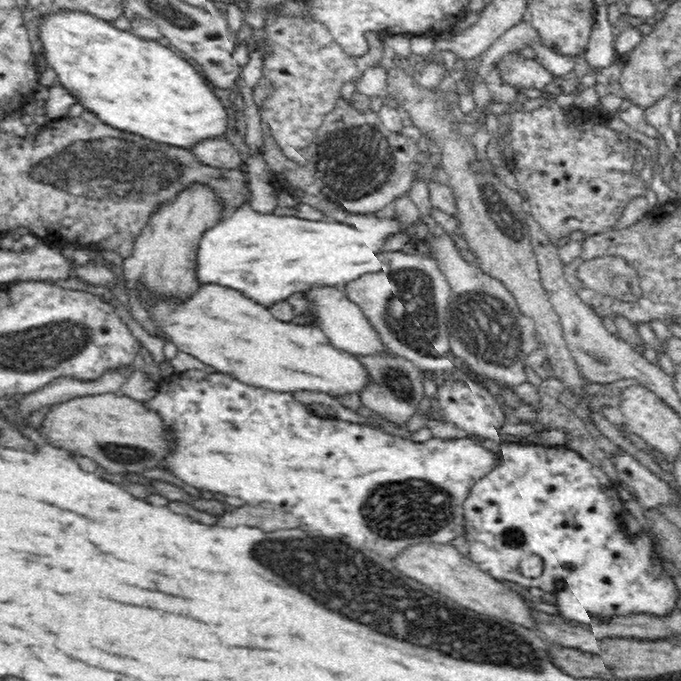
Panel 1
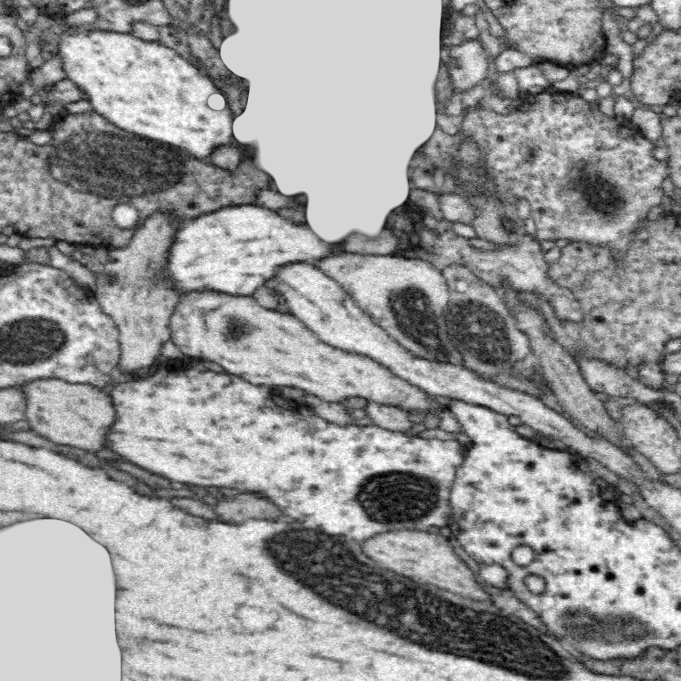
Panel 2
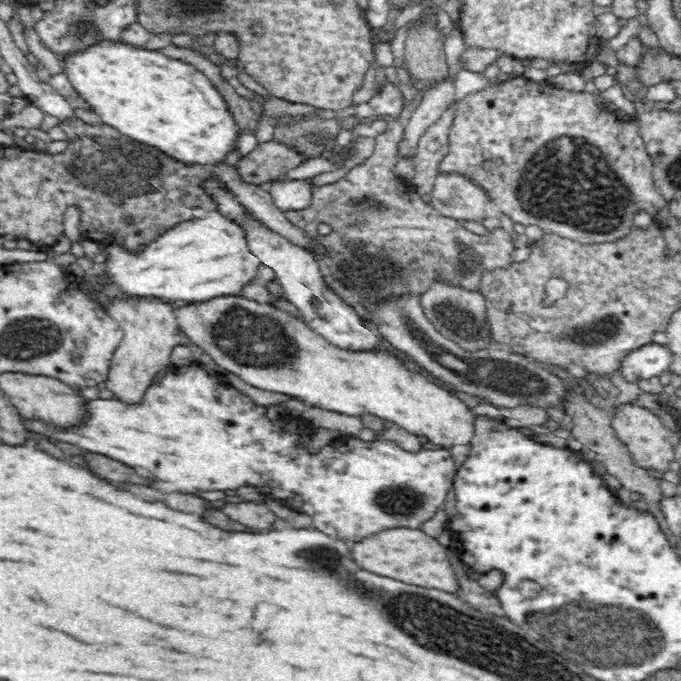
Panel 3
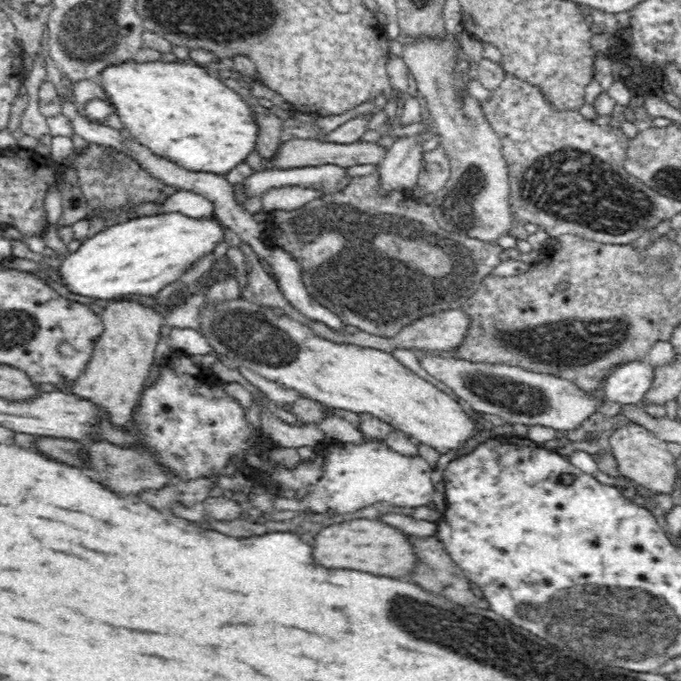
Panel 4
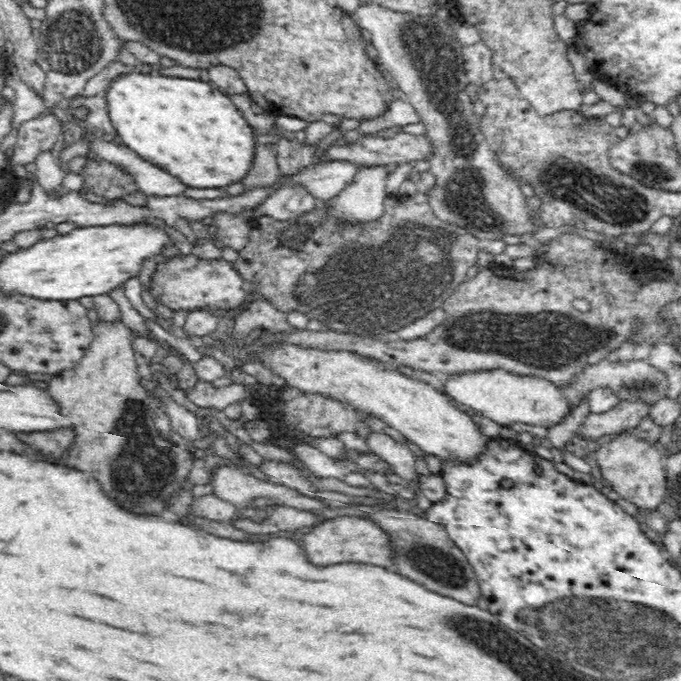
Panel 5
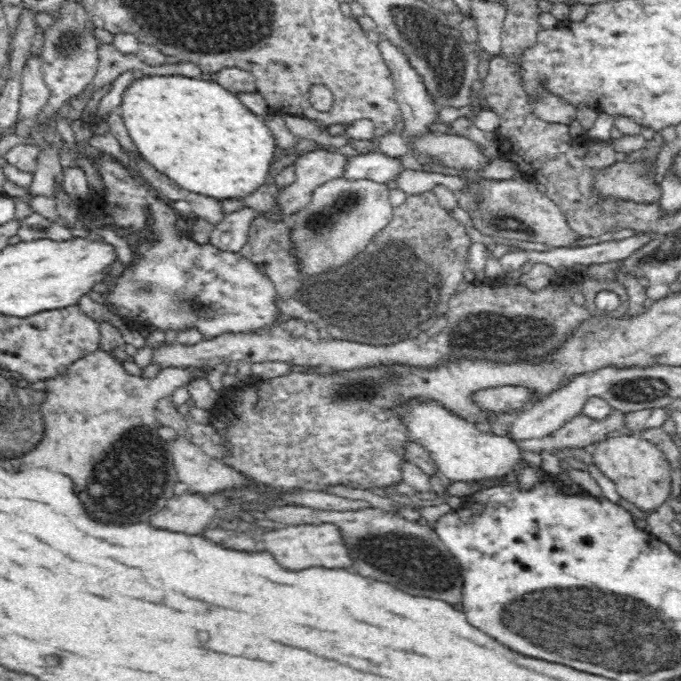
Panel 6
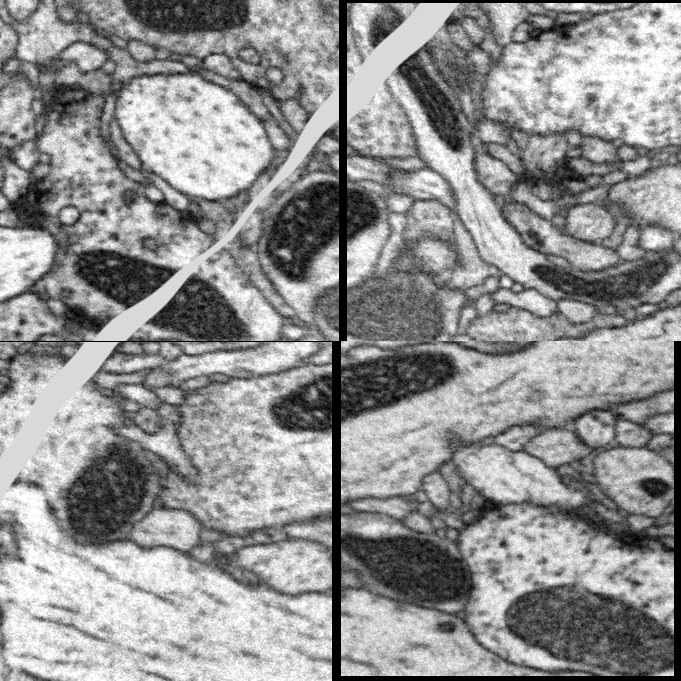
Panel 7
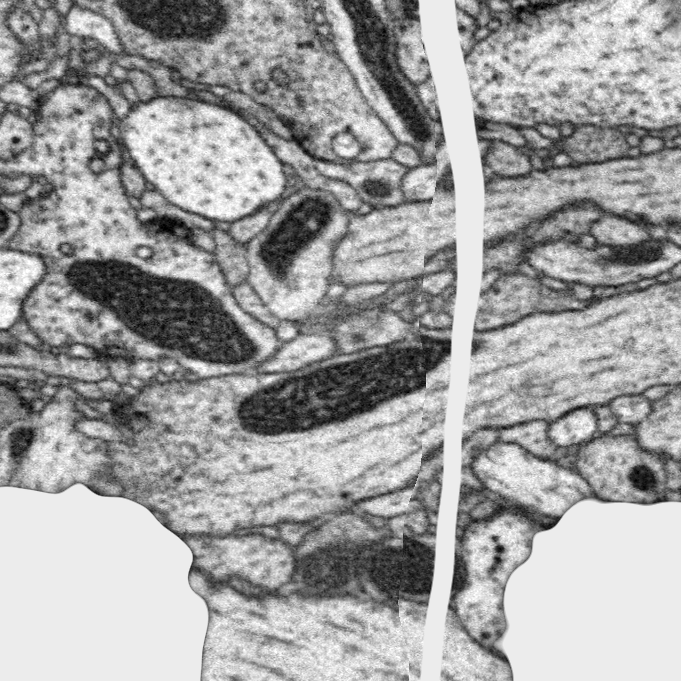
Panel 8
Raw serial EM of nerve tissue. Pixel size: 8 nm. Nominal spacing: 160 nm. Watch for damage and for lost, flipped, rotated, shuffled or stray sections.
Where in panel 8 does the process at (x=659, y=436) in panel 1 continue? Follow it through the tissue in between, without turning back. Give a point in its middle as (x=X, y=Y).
(x=620, y=473)

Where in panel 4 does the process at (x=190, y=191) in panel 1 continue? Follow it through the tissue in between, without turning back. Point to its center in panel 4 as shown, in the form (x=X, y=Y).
(x=123, y=357)

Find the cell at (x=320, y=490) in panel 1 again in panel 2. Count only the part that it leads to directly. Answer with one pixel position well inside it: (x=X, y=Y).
(x=205, y=429)

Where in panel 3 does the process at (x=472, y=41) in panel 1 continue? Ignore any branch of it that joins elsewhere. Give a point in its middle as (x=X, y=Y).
(x=439, y=98)

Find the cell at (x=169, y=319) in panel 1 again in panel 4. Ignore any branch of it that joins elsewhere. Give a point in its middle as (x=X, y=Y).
(x=355, y=379)

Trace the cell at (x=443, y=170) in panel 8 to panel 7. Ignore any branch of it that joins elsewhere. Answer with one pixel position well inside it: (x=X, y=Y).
(x=427, y=183)

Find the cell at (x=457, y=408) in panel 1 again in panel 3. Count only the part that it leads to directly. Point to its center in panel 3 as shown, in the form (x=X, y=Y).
(x=609, y=596)

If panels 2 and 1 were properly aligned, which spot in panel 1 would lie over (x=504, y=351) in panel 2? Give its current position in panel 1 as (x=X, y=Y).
(x=500, y=344)

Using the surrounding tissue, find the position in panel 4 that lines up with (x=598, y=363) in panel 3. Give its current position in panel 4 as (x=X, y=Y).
(x=602, y=372)

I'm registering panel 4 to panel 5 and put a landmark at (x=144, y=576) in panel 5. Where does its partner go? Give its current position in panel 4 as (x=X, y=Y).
(x=132, y=574)

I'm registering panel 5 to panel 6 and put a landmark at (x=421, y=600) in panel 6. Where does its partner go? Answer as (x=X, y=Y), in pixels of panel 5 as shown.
(x=436, y=597)

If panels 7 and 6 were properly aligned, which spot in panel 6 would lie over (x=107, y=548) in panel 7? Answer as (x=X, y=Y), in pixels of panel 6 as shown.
(x=110, y=540)

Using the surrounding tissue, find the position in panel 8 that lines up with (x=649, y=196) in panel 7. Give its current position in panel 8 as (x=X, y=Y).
(x=662, y=173)

